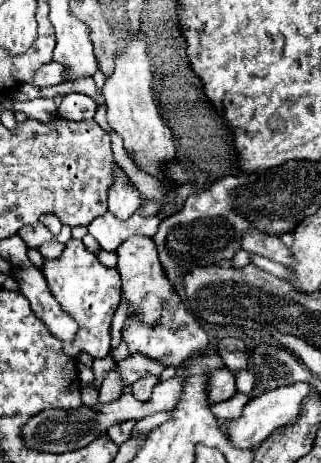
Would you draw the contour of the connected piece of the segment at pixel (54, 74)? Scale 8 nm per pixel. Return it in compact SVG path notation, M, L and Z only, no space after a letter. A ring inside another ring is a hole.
M50 62L50 64L46 64L46 66L42 68L40 74L36 74L36 80L32 80L32 84L34 84L34 86L40 86L40 88L44 88L44 86L54 86L54 84L64 82L64 80L66 80L66 74L68 74L66 66L56 64L56 62Z

